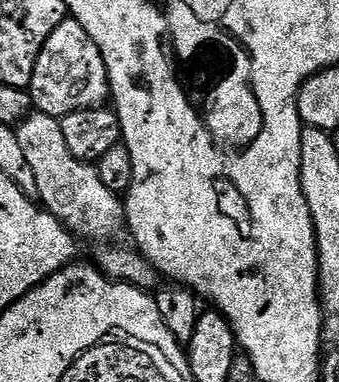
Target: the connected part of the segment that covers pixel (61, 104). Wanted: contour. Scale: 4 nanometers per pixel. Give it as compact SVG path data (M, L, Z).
M68 18L60 26L56 26L56 30L52 30L48 42L44 42L44 50L40 50L40 58L36 58L36 70L32 74L28 91L30 103L37 111L59 118L76 110L103 107L111 99L110 75L102 52L96 46L96 42L92 42L88 30L84 30L84 26L80 26L78 20Z

